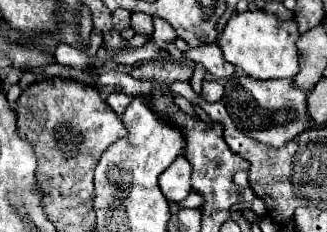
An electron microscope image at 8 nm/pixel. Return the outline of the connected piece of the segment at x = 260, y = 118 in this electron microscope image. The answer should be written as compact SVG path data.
M234 74L226 82L224 90L224 104L238 126L246 136L268 144L268 146L282 146L290 142L296 134L310 128L310 116L306 112L306 92L292 86L292 80L256 80L246 74Z

